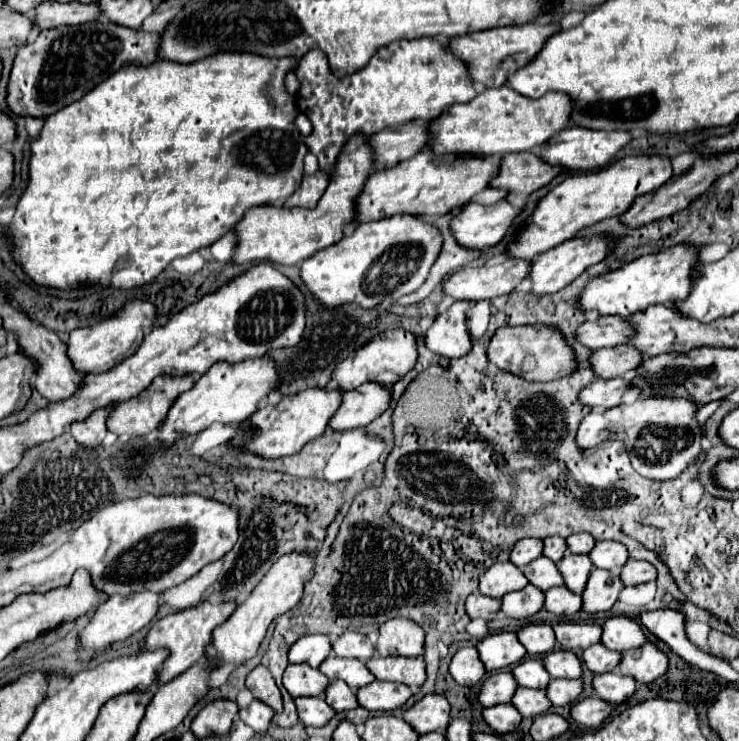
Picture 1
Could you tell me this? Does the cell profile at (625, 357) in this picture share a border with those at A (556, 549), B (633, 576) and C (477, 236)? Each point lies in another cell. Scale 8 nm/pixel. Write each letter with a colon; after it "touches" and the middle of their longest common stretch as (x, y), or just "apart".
A: apart
B: apart
C: apart

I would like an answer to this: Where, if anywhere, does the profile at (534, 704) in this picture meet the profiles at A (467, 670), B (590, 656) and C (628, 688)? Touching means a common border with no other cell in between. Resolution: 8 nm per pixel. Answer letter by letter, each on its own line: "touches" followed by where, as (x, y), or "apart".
A: apart
B: apart
C: apart

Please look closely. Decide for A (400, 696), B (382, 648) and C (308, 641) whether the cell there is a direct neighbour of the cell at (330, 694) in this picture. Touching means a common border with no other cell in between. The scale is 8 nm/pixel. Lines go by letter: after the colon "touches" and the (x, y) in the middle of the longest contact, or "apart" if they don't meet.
A: touches (356, 699)
B: apart
C: apart

